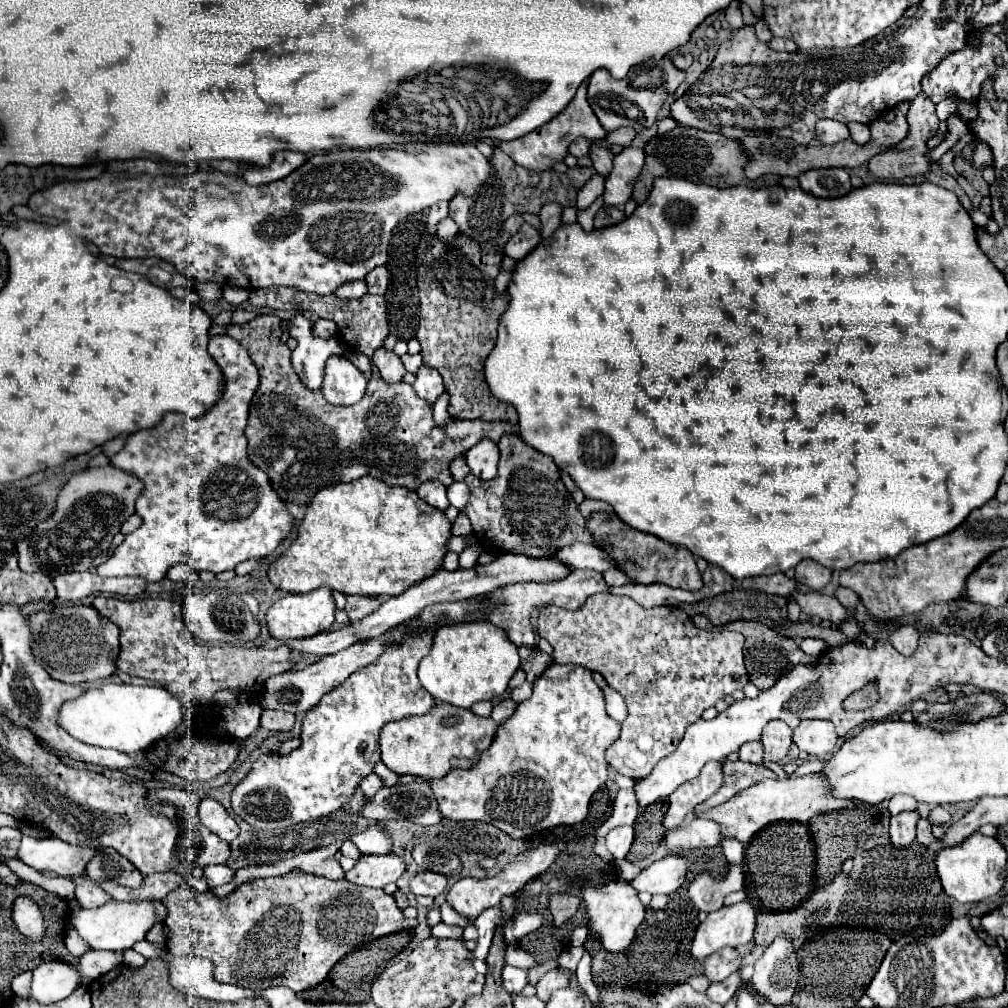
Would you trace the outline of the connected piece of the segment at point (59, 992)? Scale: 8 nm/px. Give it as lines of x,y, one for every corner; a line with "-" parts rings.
44,961
34,969
32,991
28,999
36,999
40,1003
56,1003
58,999
66,999
74,989
80,987
80,973
74,965
62,961

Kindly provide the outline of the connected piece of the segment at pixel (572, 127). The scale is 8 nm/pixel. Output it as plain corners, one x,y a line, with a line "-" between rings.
586,81
580,85
576,97
568,103
568,107
556,115
552,121
548,121
546,125
542,125
540,129
520,137
520,139
514,139
514,141
508,141
508,143
500,143
500,149
504,149
506,155
510,155
518,165
526,167
526,169
534,169
534,171
546,171
546,169
552,169
552,165
556,161
562,161
568,153
568,145
570,141
574,141
576,137
586,137
590,141
600,141
604,139
606,135
606,129
600,125
600,121
596,119
594,111
590,109
590,103
586,99

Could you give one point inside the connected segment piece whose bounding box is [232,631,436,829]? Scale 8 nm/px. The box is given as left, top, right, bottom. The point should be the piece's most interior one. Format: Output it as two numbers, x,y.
339,747

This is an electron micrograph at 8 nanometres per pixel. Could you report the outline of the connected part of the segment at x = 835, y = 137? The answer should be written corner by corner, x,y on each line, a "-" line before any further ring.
822,119
816,123
816,137
820,139
820,143
824,145
832,145
838,141
844,141
850,137
848,127
842,125
842,121
834,121
834,119

